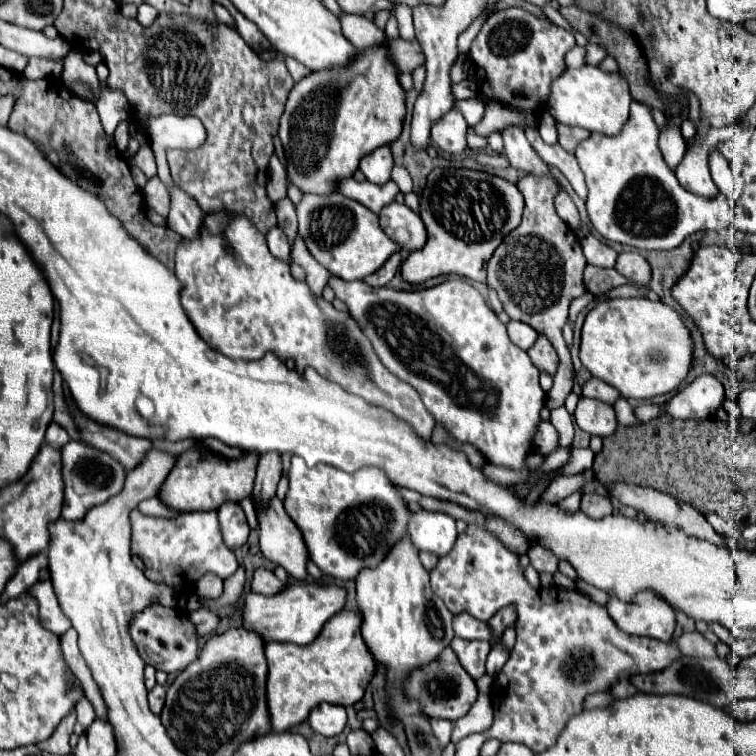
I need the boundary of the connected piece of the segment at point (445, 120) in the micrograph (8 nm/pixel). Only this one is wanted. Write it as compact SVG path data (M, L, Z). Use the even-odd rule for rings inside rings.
M457 109L445 113L431 129L433 143L451 155L461 155L467 149L467 121Z

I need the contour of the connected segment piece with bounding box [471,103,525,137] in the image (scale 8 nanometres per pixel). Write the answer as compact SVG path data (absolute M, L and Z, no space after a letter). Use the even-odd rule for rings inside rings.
M487 103L485 105L485 115L483 115L483 119L477 123L477 125L473 125L471 129L477 133L477 135L483 135L483 137L487 137L487 135L491 135L493 131L499 131L499 129L503 129L507 123L523 123L525 119L519 115L519 113L513 113L509 107L503 107L501 103Z

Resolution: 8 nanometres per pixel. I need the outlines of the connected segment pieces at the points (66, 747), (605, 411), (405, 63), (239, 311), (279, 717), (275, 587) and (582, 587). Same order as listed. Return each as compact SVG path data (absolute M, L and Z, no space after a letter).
M75 711L69 713L57 727L57 731L43 743L37 743L39 749L49 751L53 755L69 755L71 753L71 745L69 745L69 737L73 733L73 725L75 725Z
M581 397L577 403L575 421L583 431L599 437L609 437L617 427L613 405L587 397Z
M387 39L387 51L389 61L397 71L411 73L415 67L425 63L423 51L417 41L405 41L405 39Z
M227 213L205 215L201 237L193 241L185 239L179 245L175 255L175 275L183 283L183 309L207 345L217 347L223 355L235 359L259 359L265 355L265 351L275 351L279 359L291 359L299 373L303 373L305 367L311 367L325 379L339 383L347 393L359 395L367 403L399 415L399 419L415 427L419 439L431 439L435 419L425 409L419 393L409 383L403 383L383 367L369 339L363 335L349 313L337 311L323 297L315 297L309 291L307 283L295 281L291 277L289 263L283 263L269 253L263 235L259 235L259 231L245 217L233 217Z
M339 611L333 615L321 629L321 635L315 637L313 643L309 645L293 645L293 643L277 643L271 641L265 645L265 657L269 665L267 673L267 709L269 709L269 719L271 719L271 729L273 731L287 731L293 725L299 725L307 719L309 711L317 707L319 703L335 703L335 705L355 705L361 701L367 683L373 677L373 657L367 649L367 645L361 639L361 615L351 613L351 611Z
M257 569L253 575L253 581L251 581L251 591L263 593L263 595L275 595L275 593L283 591L285 587L287 587L287 583L279 581L275 577L275 573L267 571L267 569Z
M579 579L576 583L578 591L585 593L592 601L599 603L600 605L606 606L609 601L609 596L605 591L602 591L590 584L587 584L583 580Z

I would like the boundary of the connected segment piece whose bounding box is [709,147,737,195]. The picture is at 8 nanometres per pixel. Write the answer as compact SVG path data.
M715 147L711 151L711 159L709 159L709 169L711 169L711 177L715 181L715 185L725 193L733 193L735 191L735 181L733 181L733 169L729 167L729 161L725 159L725 155L719 151L719 147Z

